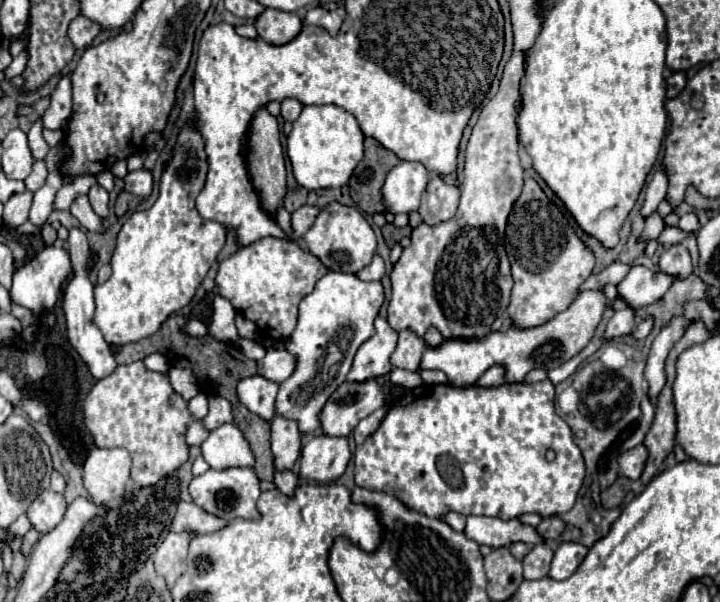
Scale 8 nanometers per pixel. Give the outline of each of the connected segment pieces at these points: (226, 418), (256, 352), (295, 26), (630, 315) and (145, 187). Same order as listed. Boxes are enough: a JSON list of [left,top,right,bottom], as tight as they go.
[[204,396,234,430],[238,338,266,360],[254,8,300,44],[604,308,634,340],[124,168,154,198]]

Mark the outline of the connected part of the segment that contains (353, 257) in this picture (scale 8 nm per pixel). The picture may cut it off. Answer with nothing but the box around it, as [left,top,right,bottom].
[304,202,376,272]

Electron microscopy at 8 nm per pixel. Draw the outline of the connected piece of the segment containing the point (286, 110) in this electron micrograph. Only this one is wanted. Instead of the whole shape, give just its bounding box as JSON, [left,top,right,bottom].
[282,98,302,122]

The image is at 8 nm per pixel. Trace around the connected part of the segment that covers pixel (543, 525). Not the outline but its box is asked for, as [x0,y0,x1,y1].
[538,516,566,540]

